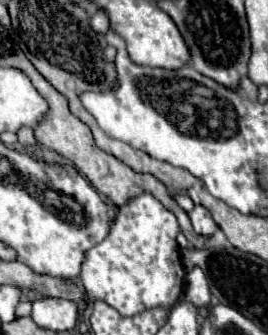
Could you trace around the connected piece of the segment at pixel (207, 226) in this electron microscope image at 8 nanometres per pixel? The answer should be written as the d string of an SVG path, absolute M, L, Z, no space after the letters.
M195 206L189 212L189 218L193 222L193 230L203 238L213 238L213 234L219 230L217 222L213 220L213 216L203 206Z

